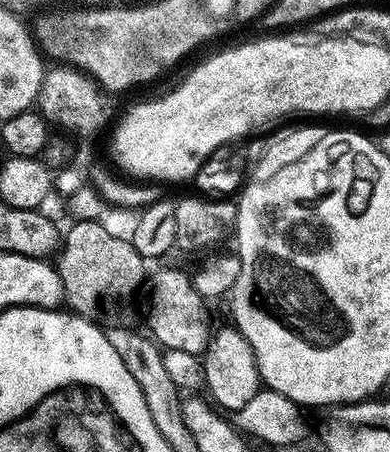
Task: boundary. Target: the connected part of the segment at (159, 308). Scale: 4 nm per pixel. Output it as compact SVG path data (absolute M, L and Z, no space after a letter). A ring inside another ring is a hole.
M166 267L163 271L153 272L150 287L150 330L149 334L163 348L183 350L185 353L201 356L210 344L210 311L207 300L194 287L193 278L189 274L177 271L174 267Z

